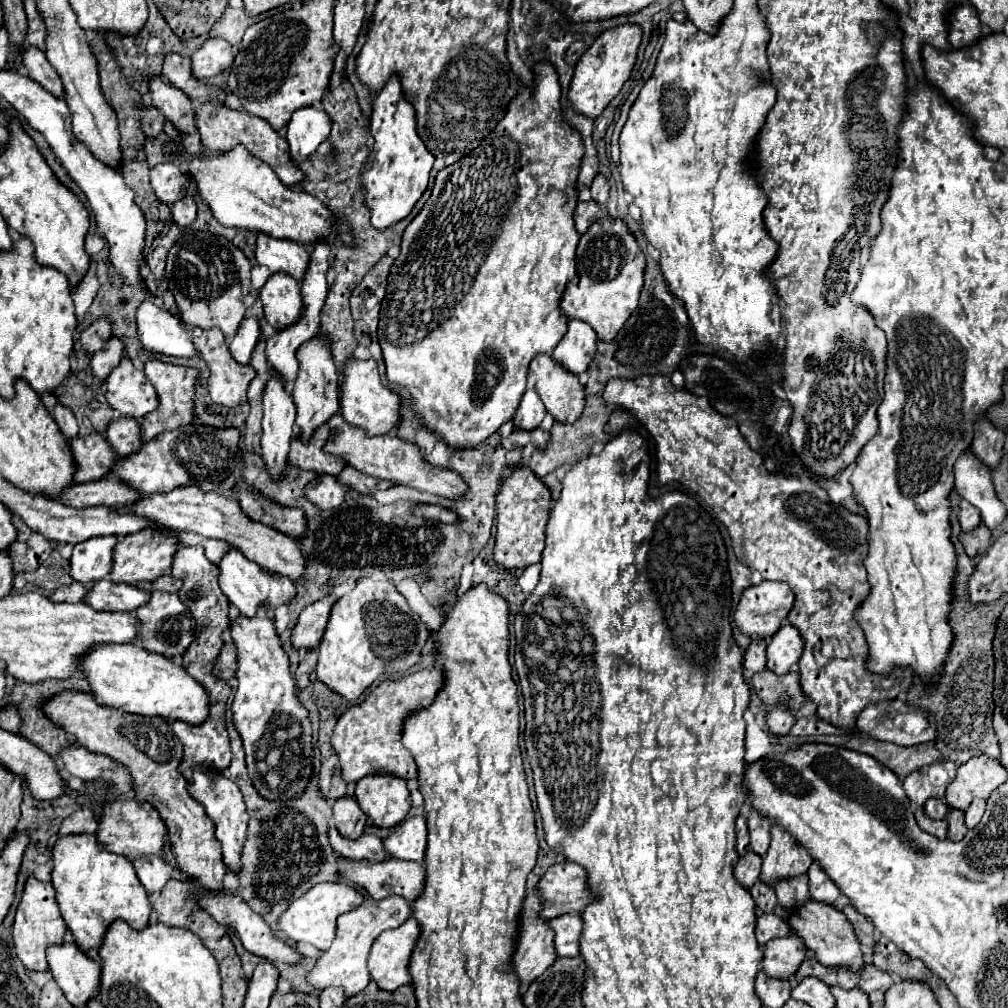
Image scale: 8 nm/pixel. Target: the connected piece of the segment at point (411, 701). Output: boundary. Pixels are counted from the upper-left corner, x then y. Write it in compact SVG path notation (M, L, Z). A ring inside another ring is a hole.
M438 666L420 670L402 680L384 680L366 696L362 704L344 712L332 736L332 748L336 750L342 766L342 778L346 782L356 782L368 774L394 774L404 780L416 780L418 766L414 756L402 744L402 726L408 716L434 702L442 684L444 670Z

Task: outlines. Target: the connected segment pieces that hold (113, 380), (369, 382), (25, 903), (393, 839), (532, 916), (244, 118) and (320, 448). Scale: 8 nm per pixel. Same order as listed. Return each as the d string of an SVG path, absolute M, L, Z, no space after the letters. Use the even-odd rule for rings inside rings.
M122 358L120 366L112 370L106 380L106 400L122 416L144 418L158 408L158 394L146 374L136 370L128 358Z
M352 360L348 362L348 368L344 370L344 382L342 382L342 398L340 398L340 408L342 416L348 424L362 428L368 436L374 434L390 434L394 428L400 424L400 396L386 388L380 380L376 360Z
M30 876L26 880L22 902L16 910L16 922L12 926L12 934L14 934L14 948L16 948L16 954L22 960L22 964L34 972L46 972L48 970L46 948L66 942L66 924L60 916L56 900L54 900L52 882L40 882L34 876Z
M414 816L396 826L394 832L384 840L386 850L400 860L424 860L428 840L428 828L424 816Z
M528 886L524 908L522 908L522 922L520 922L522 932L520 932L518 946L516 946L516 952L512 958L512 968L518 974L522 984L528 984L528 982L536 980L538 976L542 976L544 970L550 968L552 962L558 958L556 950L554 950L552 928L548 928L548 920L540 916L540 908L544 908L544 900L540 898L540 892L536 892L536 886Z
M204 104L204 108L196 112L196 118L198 118L196 124L202 136L202 144L212 154L224 154L224 152L230 152L234 146L242 144L254 158L260 158L262 162L266 162L286 186L298 186L298 182L304 180L304 172L300 174L300 168L294 166L292 158L288 156L288 142L268 122L256 116L250 116L246 112L230 110L226 106L212 106L212 104Z
M324 424L322 428L318 428L314 432L314 436L310 438L310 442L304 446L300 438L294 438L292 440L292 446L290 446L290 456L288 456L288 462L290 464L296 464L300 468L306 468L306 470L314 470L314 472L322 472L322 474L340 474L342 468L346 466L344 460L340 460L340 456L332 456L328 452L324 452L324 444L330 436L330 426Z

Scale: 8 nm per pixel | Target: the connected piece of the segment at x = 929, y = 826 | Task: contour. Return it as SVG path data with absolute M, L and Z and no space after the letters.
M916 808L916 820L918 820L918 826L920 826L924 832L928 832L928 834L940 838L940 840L946 838L946 820L940 820L940 822L938 822L938 820L928 818L926 812L924 812L924 808Z

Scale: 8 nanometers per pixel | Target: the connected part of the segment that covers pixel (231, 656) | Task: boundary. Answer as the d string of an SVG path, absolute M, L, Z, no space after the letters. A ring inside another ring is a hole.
M230 636L226 638L222 652L218 656L218 662L214 666L214 676L220 680L230 680L236 674L236 646L232 644Z

